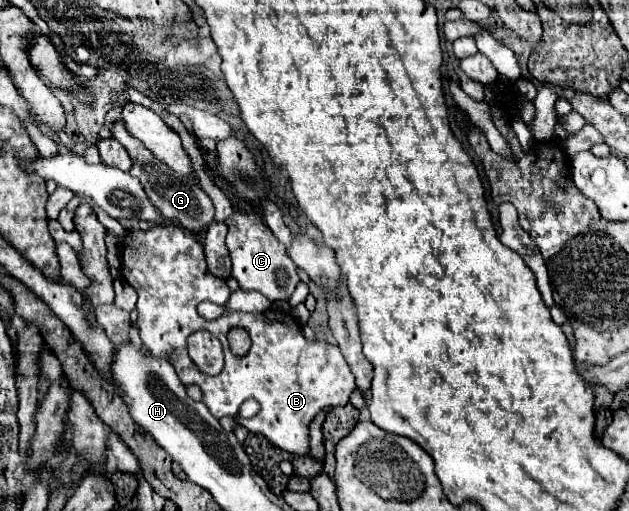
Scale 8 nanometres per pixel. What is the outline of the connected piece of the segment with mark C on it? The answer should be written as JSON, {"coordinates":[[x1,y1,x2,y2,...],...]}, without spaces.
{"coordinates":[[234,208,234,214,226,220,228,236,226,246,232,258,232,276,238,280,240,290,260,292,268,300,288,300,298,284,296,266,286,254,284,244,280,244,270,228,266,228,262,214,244,214]]}

